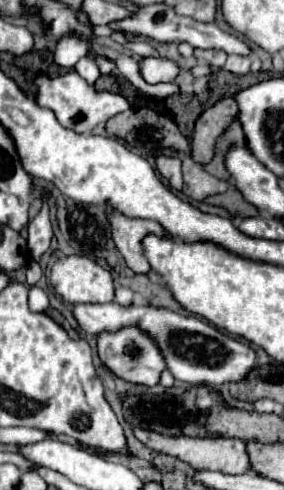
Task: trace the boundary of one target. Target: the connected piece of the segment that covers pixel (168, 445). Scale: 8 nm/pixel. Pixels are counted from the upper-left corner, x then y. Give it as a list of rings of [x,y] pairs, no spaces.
[[[133,428],[133,434],[145,446],[175,456],[187,462],[195,470],[219,470],[225,474],[245,474],[249,472],[249,456],[245,452],[245,442],[237,438],[189,438],[189,436],[163,436],[157,432],[147,432],[141,428]]]

